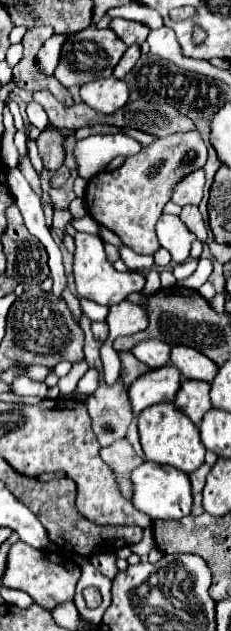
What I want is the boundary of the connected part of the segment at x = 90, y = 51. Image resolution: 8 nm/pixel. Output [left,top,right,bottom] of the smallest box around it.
[55,28,127,88]

